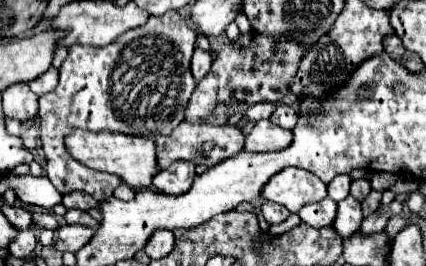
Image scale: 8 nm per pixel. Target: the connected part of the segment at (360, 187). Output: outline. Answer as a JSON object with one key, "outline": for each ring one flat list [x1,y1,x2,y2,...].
{"outline":[[355,179,351,183,351,195,357,199,357,201,363,201,371,191,371,183,367,179]]}

